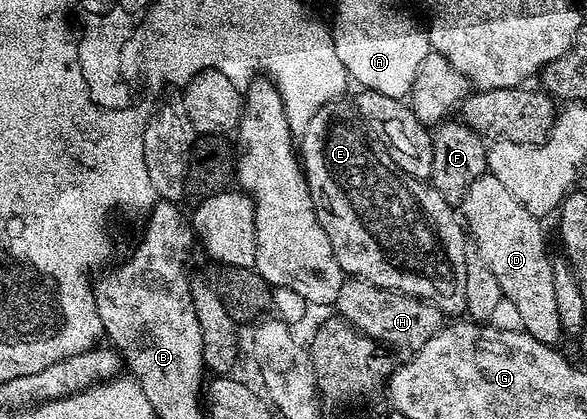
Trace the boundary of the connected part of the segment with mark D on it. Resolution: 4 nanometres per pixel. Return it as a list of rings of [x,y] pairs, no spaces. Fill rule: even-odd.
[[[488,173],[480,175],[465,191],[465,197],[459,203],[459,211],[472,242],[478,247],[480,262],[485,263],[491,273],[495,273],[495,281],[499,281],[502,296],[511,300],[515,309],[519,309],[522,328],[541,343],[560,344],[563,332],[559,325],[559,309],[555,307],[553,265],[551,255],[545,252],[545,235],[541,232],[542,220],[527,213],[527,209],[523,209],[523,205],[519,205],[515,197],[511,197],[510,191],[494,175]]]

